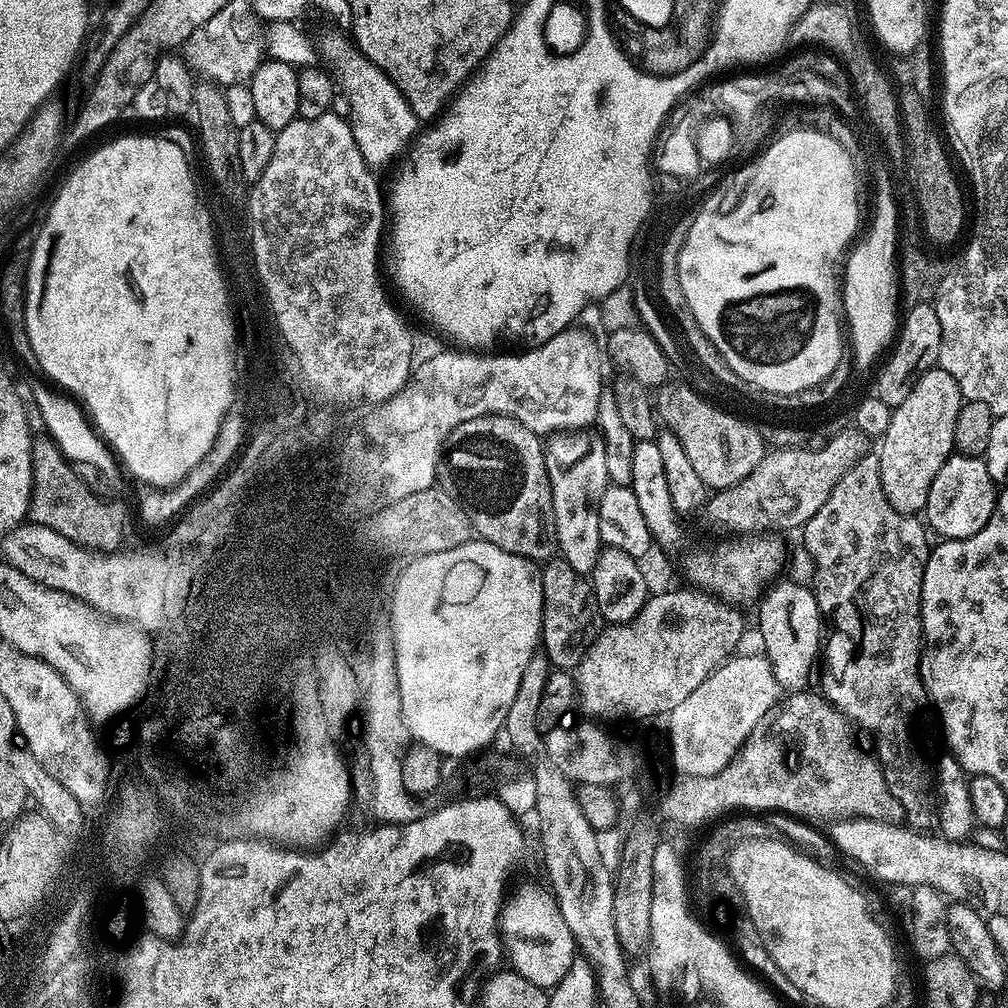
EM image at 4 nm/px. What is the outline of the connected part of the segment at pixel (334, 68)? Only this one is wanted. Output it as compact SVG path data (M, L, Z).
M335 31L326 33L320 44L318 40L319 59L325 60L323 63L327 71L332 73L337 89L346 98L346 102L350 102L350 123L354 142L358 142L358 150L362 150L364 161L370 166L388 163L391 165L392 156L399 157L417 135L416 115L410 110L406 98L402 98L398 86L394 86L394 82L386 78L384 71L374 66L374 62L367 60L343 31Z

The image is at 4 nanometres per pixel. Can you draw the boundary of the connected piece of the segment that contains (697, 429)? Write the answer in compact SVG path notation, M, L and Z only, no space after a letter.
M672 383L661 384L654 396L654 411L659 423L669 428L678 442L682 442L686 458L690 458L698 478L702 478L710 490L729 488L742 482L742 478L746 478L746 474L750 474L764 457L760 453L760 440L757 440L756 433L701 403L696 399L691 383Z

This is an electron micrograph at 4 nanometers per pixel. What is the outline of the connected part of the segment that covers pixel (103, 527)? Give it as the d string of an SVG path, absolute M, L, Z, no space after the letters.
M37 435L32 441L32 497L28 503L27 519L56 530L70 542L87 548L89 544L101 547L115 544L120 532L121 516L129 509L124 504L111 504L88 489L88 484L75 472L67 456L56 445L52 436Z

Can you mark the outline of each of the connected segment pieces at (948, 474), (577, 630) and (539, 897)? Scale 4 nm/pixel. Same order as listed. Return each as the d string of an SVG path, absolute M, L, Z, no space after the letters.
M954 454L942 466L942 470L938 470L938 478L934 478L930 486L926 509L927 527L945 540L970 538L978 534L986 522L990 522L990 514L996 508L997 495L998 486L990 478L990 470L986 470L981 457Z
M555 558L539 573L540 598L544 603L540 622L540 644L547 663L553 669L572 670L578 663L576 639L584 632L588 619L594 616L590 603L590 584L562 558Z
M524 884L506 900L498 916L498 936L500 932L504 939L504 952L512 963L509 964L511 971L534 982L534 986L539 988L555 988L566 970L570 970L573 960L577 959L578 951L552 892L544 886Z

